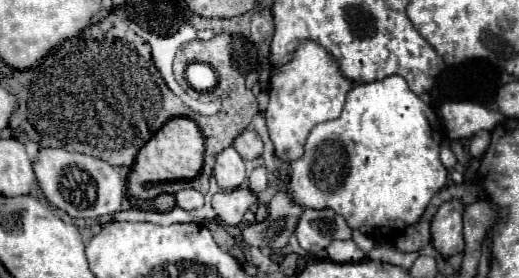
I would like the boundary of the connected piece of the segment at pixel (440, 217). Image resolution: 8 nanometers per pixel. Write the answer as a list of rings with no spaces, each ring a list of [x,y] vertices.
[[[447,201],[437,209],[431,219],[431,241],[443,257],[463,253],[463,205],[459,201]]]

